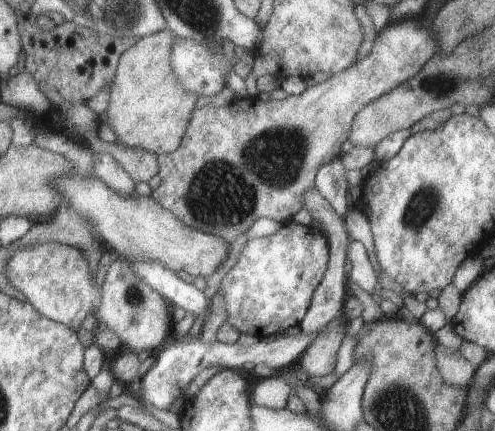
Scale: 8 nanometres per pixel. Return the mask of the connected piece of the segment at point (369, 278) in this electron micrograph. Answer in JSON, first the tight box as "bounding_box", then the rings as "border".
{"bounding_box":[347,238,378,295],"border":[[[350,238],[347,258],[349,258],[353,264],[348,278],[349,285],[353,284],[354,286],[354,284],[357,284],[368,294],[372,295],[375,293],[378,287],[378,275],[373,269],[373,264],[371,264],[365,246],[361,242]]]}

